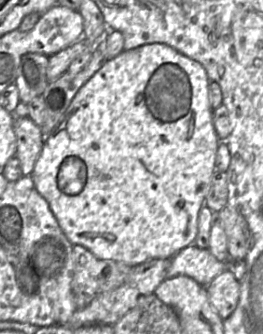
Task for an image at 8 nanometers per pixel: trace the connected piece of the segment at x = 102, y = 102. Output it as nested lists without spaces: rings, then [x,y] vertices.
[[[161,43],[145,44],[123,51],[108,59],[79,89],[61,123],[45,136],[43,149],[31,174],[35,188],[49,203],[62,231],[73,245],[82,245],[97,258],[125,263],[131,267],[152,259],[172,258],[194,244],[198,231],[198,215],[204,204],[215,170],[216,152],[220,140],[213,125],[213,108],[209,101],[209,77],[197,61]]]

